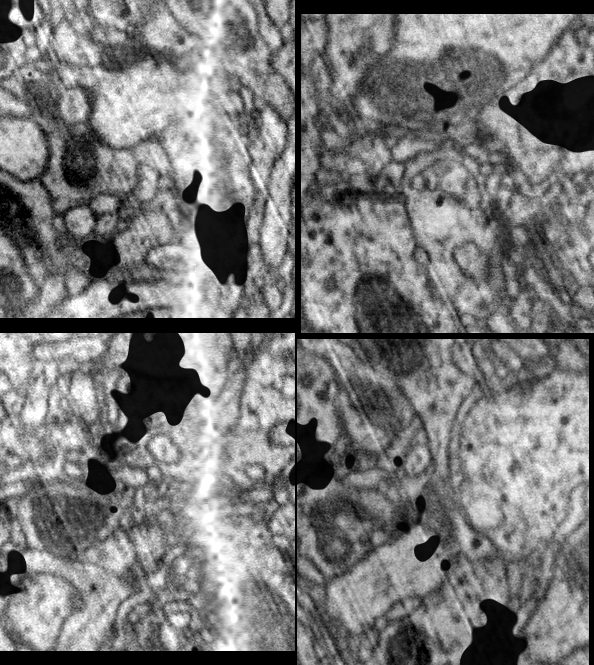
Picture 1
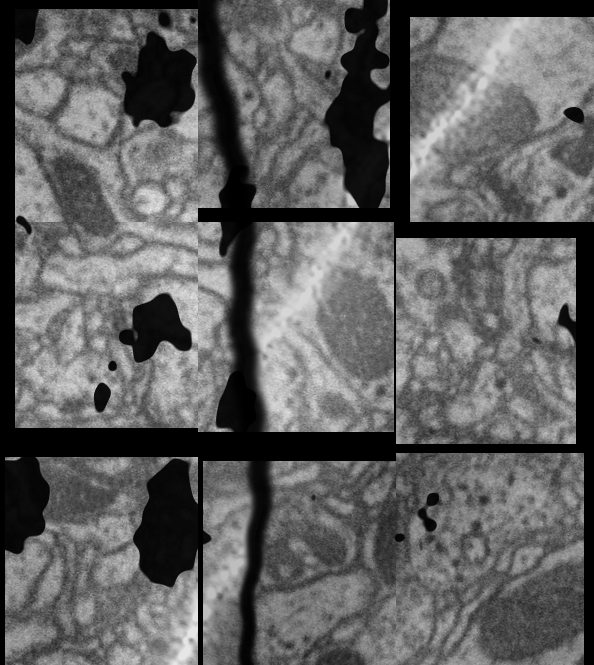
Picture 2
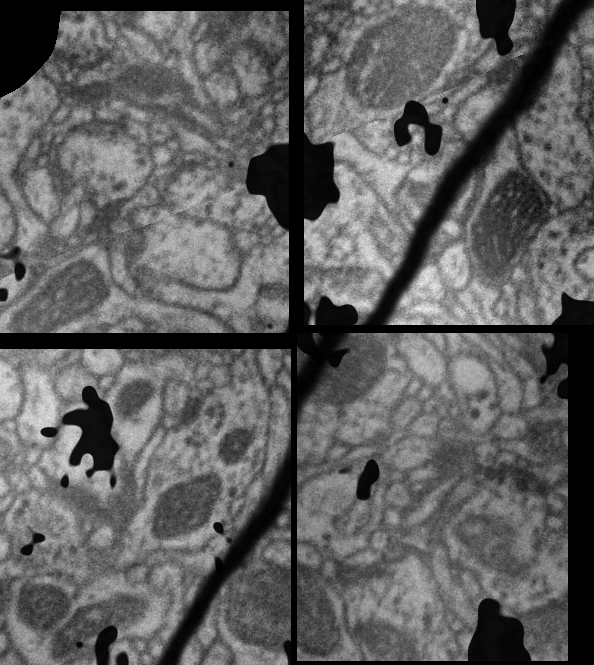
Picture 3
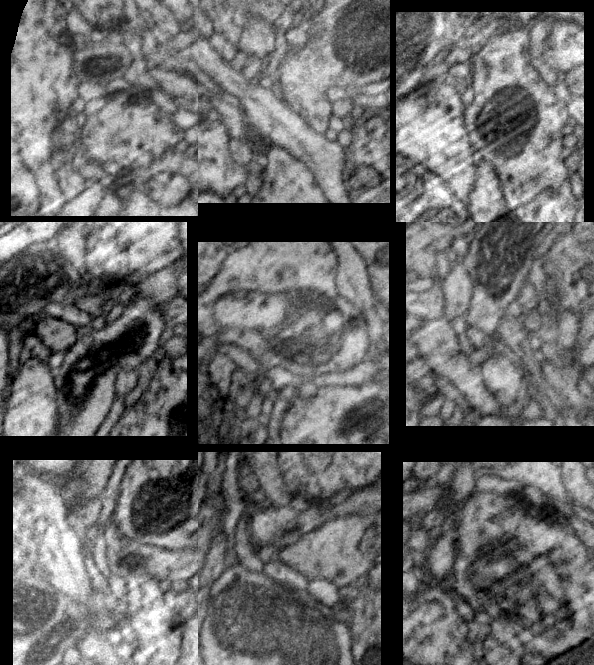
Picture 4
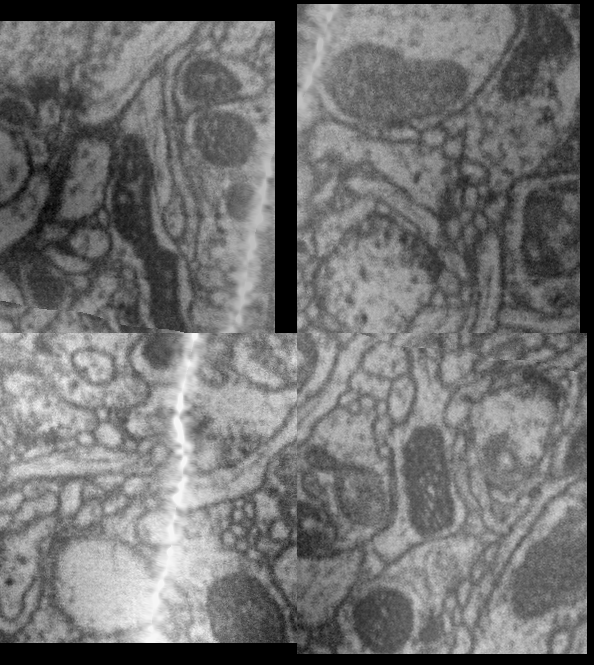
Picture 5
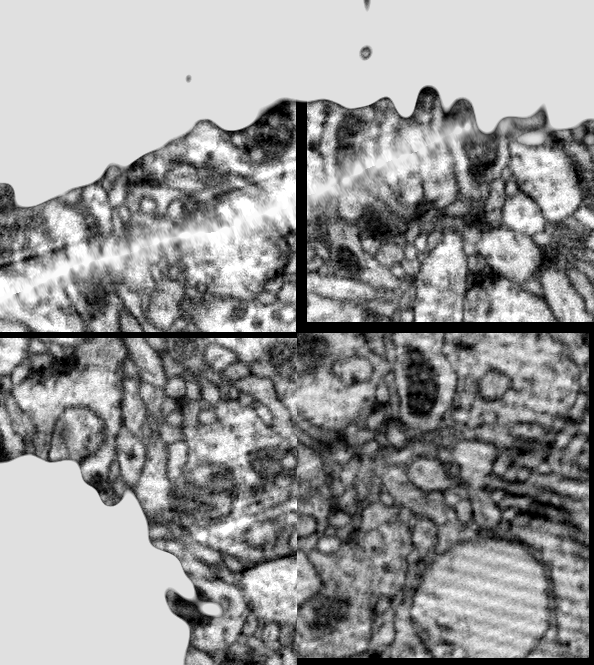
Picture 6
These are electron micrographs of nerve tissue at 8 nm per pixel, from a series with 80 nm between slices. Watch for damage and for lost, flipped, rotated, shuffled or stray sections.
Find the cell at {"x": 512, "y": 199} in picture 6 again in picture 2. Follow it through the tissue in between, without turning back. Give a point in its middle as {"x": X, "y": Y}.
{"x": 148, "y": 200}

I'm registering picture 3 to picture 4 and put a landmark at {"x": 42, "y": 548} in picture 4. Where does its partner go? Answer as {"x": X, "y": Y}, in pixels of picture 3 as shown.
{"x": 59, "y": 548}

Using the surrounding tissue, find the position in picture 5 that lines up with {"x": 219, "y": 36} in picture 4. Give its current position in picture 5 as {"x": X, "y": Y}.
{"x": 107, "y": 524}

